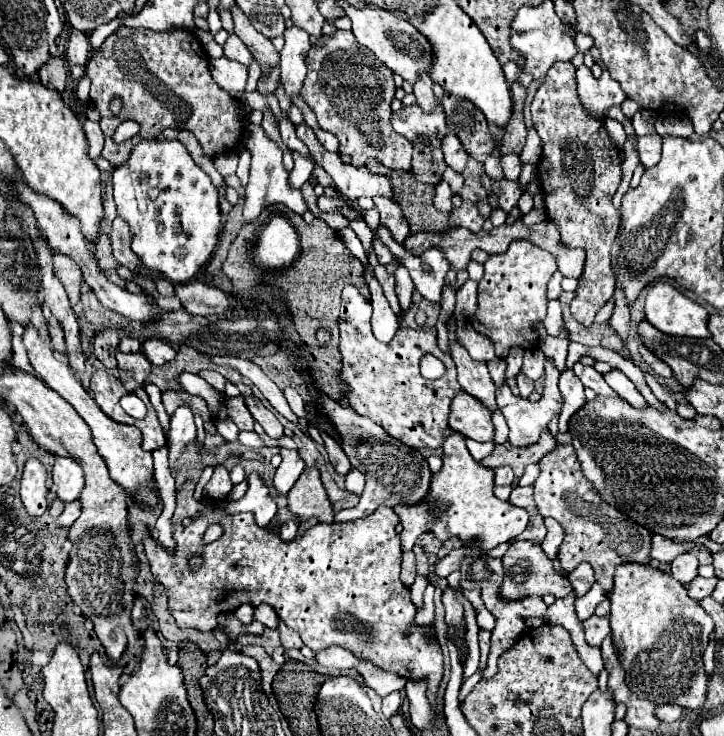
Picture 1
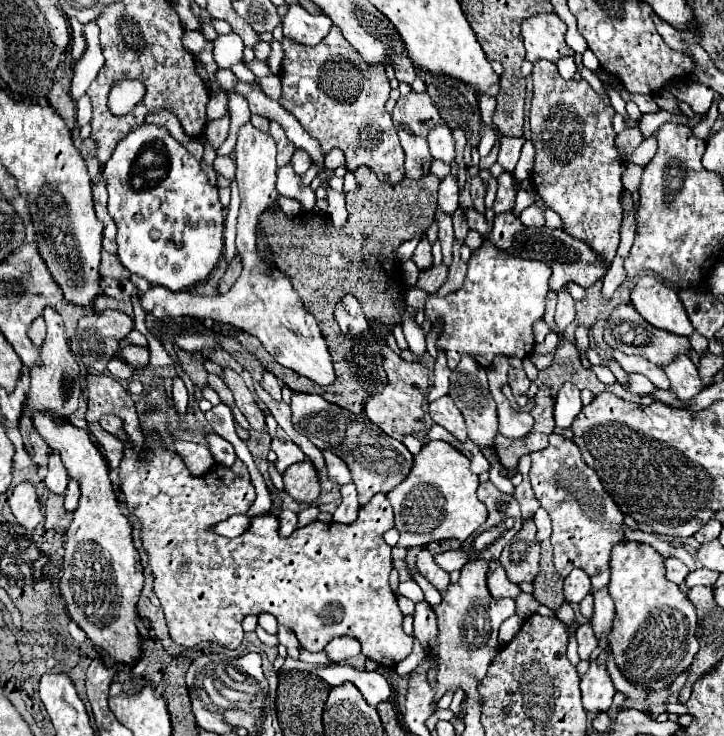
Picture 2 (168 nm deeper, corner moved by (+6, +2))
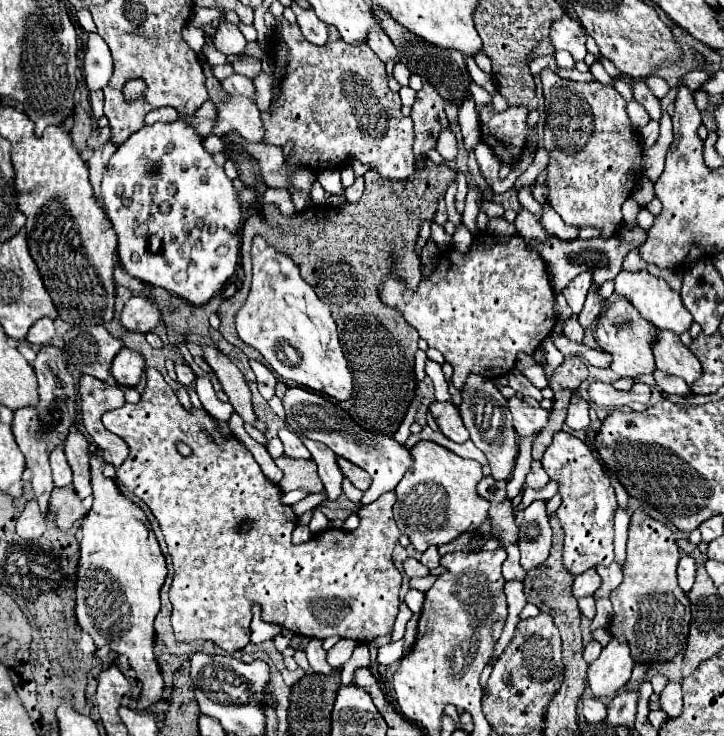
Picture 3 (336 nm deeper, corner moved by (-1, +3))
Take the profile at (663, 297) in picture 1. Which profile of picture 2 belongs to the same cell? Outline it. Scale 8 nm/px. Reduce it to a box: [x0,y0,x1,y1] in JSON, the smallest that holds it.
[632,275,694,337]

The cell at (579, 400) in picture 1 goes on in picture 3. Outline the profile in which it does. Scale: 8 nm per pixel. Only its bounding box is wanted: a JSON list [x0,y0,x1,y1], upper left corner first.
[567,392,589,430]

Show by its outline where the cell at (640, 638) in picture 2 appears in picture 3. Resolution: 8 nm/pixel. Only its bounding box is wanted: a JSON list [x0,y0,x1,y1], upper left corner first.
[609,508,691,664]

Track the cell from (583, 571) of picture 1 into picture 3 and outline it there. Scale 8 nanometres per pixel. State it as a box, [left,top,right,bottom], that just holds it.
[573,570,601,598]

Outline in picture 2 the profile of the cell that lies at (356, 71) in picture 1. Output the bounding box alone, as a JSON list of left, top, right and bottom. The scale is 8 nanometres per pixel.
[280,25,404,183]

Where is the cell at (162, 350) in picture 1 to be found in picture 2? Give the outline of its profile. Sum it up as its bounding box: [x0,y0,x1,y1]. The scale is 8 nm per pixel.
[118,345,150,367]

